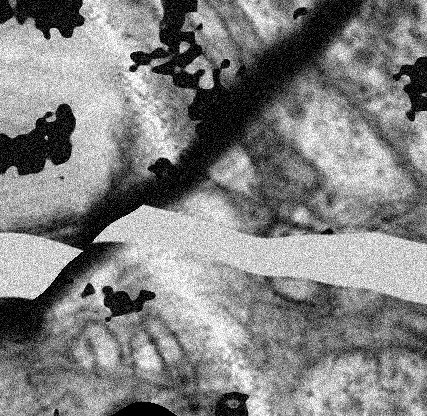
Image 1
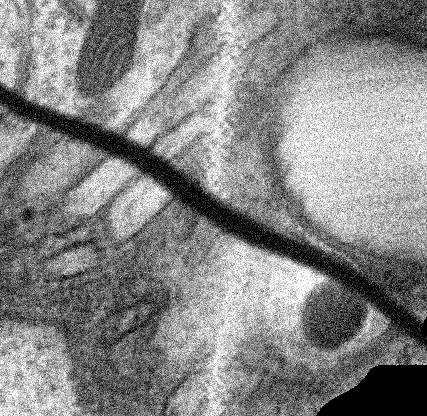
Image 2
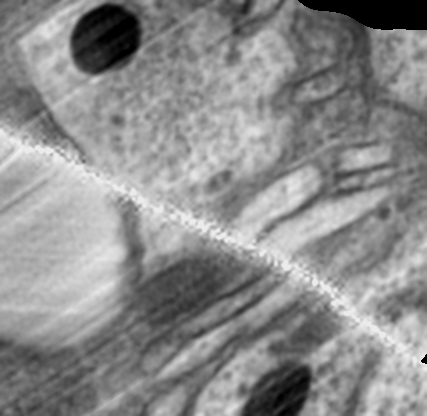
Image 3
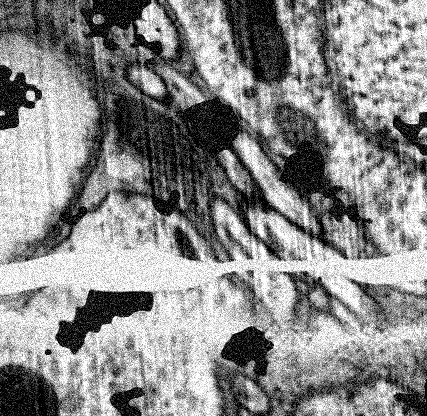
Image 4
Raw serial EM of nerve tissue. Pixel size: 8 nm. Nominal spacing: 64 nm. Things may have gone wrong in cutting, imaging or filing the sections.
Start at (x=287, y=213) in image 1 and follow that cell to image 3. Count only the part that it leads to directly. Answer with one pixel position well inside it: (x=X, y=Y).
(x=346, y=183)

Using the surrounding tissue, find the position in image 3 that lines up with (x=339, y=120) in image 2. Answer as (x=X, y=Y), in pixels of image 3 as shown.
(x=62, y=271)

